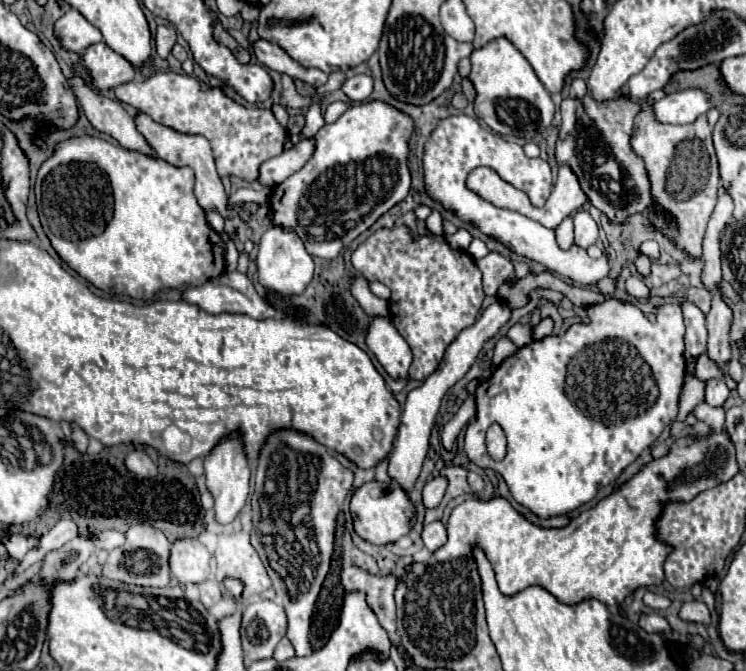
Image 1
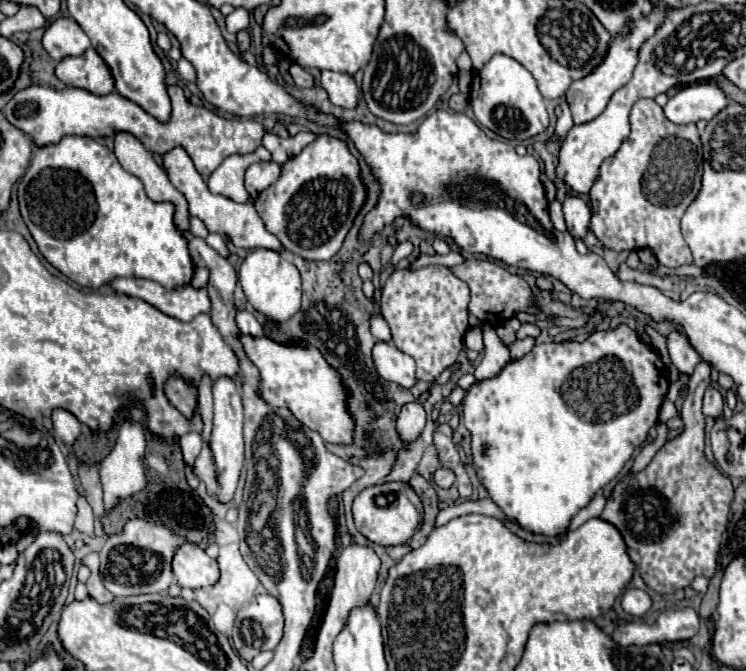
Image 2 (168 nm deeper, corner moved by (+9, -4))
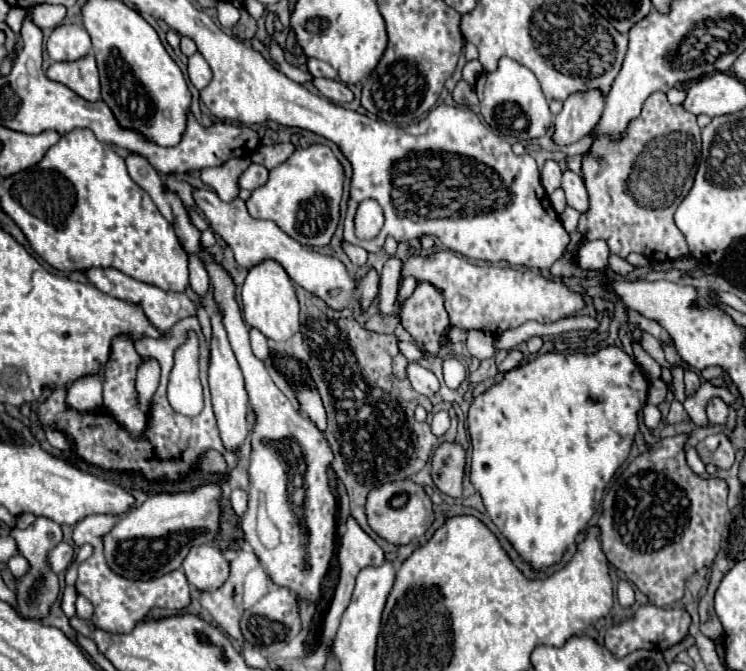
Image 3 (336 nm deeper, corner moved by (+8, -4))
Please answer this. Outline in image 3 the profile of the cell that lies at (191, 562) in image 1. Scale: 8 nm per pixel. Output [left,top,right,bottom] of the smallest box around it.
[183,544,229,590]

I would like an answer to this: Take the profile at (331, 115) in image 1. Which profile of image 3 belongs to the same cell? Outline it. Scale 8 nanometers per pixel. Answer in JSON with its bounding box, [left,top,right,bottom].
[251,142,297,168]

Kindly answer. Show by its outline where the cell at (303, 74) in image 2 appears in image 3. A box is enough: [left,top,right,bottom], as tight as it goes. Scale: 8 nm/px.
[313,78,353,102]

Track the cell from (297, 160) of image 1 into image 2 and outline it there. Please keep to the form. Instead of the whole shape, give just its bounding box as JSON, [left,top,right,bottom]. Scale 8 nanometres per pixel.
[246,162,280,198]

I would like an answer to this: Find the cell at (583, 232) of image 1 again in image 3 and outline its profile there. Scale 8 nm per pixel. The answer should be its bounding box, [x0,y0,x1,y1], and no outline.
[561,172,589,214]

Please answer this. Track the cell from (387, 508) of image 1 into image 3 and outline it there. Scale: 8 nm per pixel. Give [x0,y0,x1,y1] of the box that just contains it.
[367,480,433,544]

